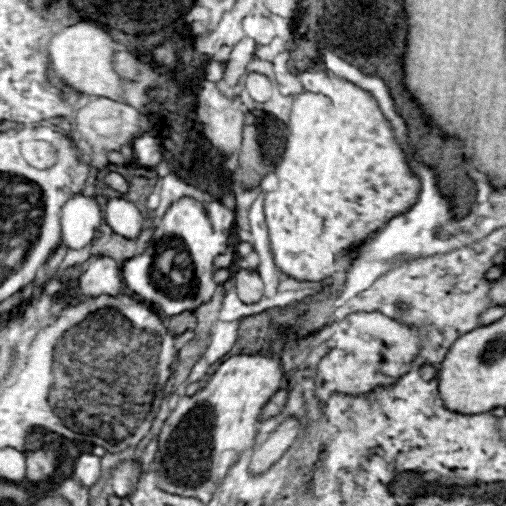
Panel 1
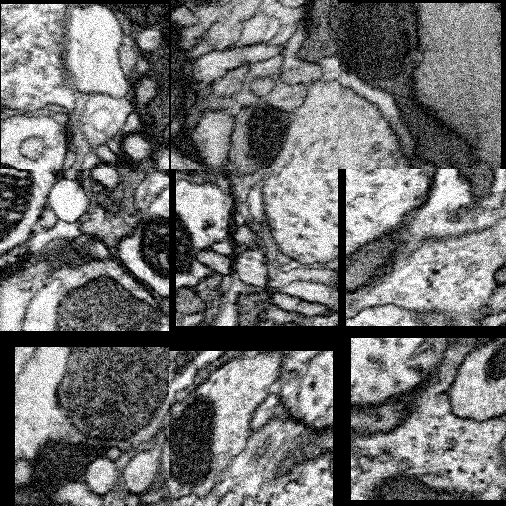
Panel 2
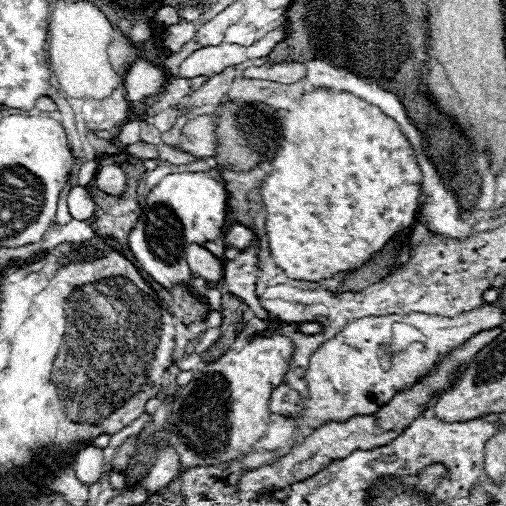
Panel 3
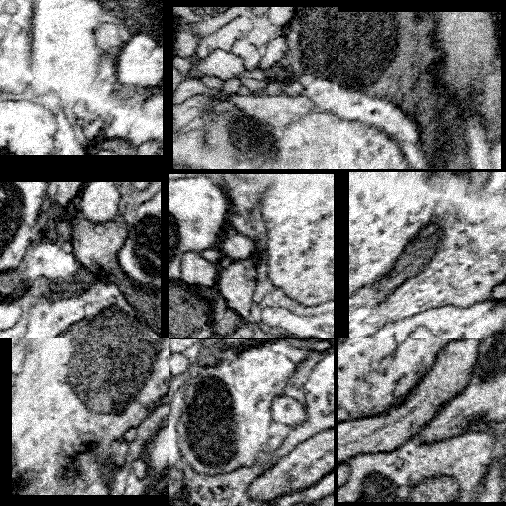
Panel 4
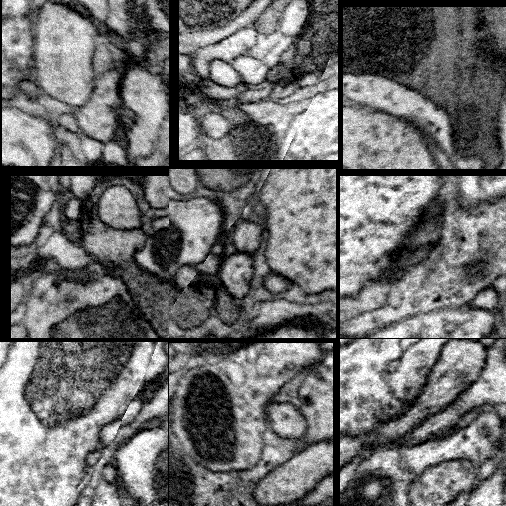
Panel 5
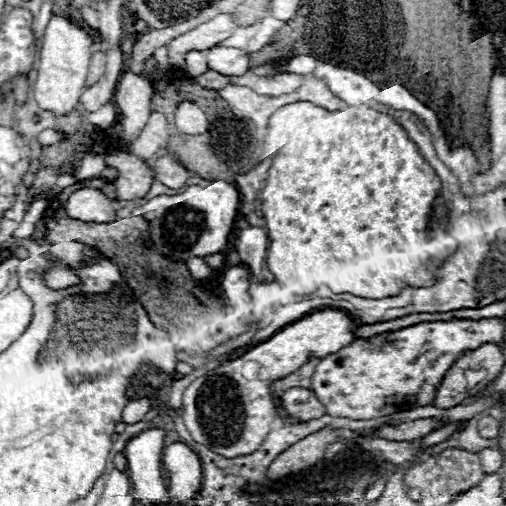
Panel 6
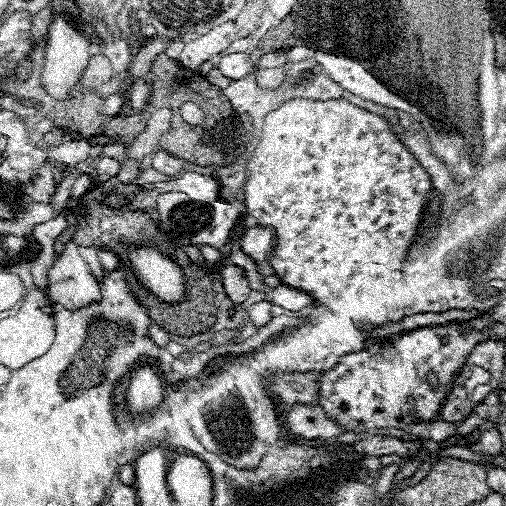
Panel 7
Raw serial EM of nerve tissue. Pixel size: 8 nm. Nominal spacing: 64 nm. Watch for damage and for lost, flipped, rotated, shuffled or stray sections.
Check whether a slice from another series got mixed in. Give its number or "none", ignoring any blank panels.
none

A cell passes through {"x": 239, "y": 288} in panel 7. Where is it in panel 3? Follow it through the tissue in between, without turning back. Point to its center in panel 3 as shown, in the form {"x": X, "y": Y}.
{"x": 241, "y": 275}

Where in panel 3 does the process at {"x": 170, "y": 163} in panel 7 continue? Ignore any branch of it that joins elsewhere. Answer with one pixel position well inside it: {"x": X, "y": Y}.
{"x": 198, "y": 137}

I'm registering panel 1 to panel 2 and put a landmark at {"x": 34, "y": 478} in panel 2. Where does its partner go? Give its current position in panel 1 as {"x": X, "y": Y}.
{"x": 23, "y": 470}

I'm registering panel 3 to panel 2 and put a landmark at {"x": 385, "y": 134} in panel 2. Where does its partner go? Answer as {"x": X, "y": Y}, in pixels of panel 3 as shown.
{"x": 389, "y": 136}

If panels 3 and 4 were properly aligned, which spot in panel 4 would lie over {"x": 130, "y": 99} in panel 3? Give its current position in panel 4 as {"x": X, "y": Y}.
{"x": 120, "y": 84}

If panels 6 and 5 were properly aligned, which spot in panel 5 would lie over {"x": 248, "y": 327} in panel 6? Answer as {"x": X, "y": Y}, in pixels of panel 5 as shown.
{"x": 232, "y": 323}

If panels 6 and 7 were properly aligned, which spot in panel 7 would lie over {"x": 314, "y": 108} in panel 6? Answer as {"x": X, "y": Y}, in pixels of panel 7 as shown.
{"x": 310, "y": 100}

